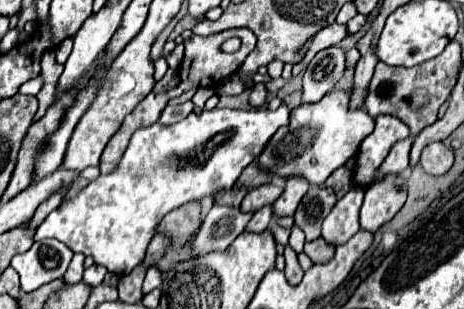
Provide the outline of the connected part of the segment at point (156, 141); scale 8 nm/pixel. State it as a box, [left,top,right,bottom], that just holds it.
[34,103,290,277]

